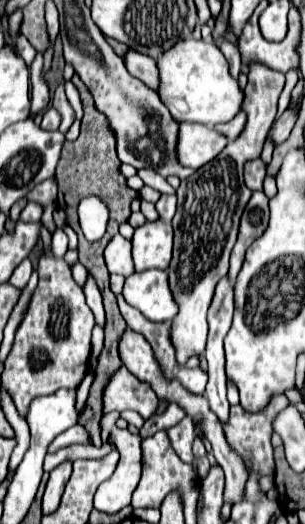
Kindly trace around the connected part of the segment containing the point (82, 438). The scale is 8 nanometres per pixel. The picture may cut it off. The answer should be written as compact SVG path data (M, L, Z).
M79 424L72 426L58 435L48 448L48 453L54 453L72 444L91 444L91 437L85 428Z

